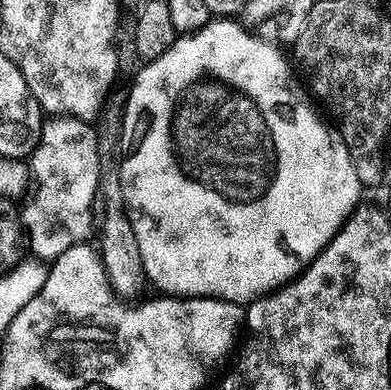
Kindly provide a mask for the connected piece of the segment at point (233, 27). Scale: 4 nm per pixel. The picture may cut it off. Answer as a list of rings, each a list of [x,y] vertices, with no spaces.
[[[221,17],[210,21],[194,35],[178,37],[167,53],[148,60],[142,66],[145,68],[134,77],[129,87],[129,96],[123,99],[121,138],[126,144],[129,142],[130,147],[129,156],[119,163],[125,212],[139,240],[139,257],[143,257],[146,280],[150,284],[153,282],[161,290],[158,292],[169,297],[222,299],[228,303],[248,305],[262,295],[270,295],[300,275],[311,265],[311,261],[315,261],[315,257],[319,257],[321,250],[333,240],[335,233],[339,233],[347,217],[363,199],[363,188],[347,145],[341,139],[341,132],[330,124],[329,128],[317,116],[313,108],[314,100],[304,86],[293,87],[293,71],[281,52],[284,50],[278,44],[262,39],[248,26],[238,23],[232,18]]]

